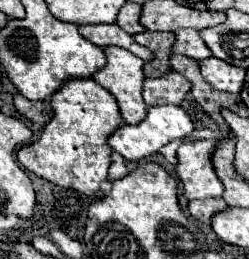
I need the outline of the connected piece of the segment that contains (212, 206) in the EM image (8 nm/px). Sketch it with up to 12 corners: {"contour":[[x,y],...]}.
{"contour":[[223,199],[189,201],[189,213],[201,223],[227,209]]}

